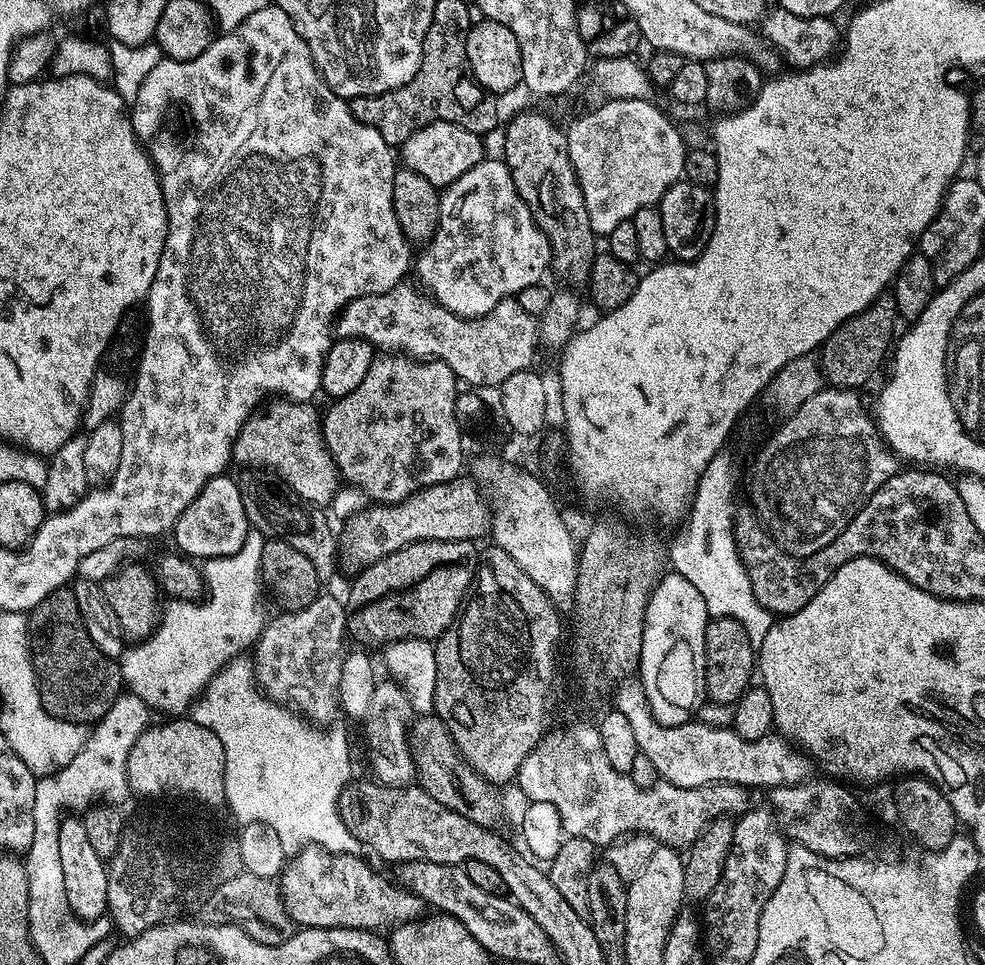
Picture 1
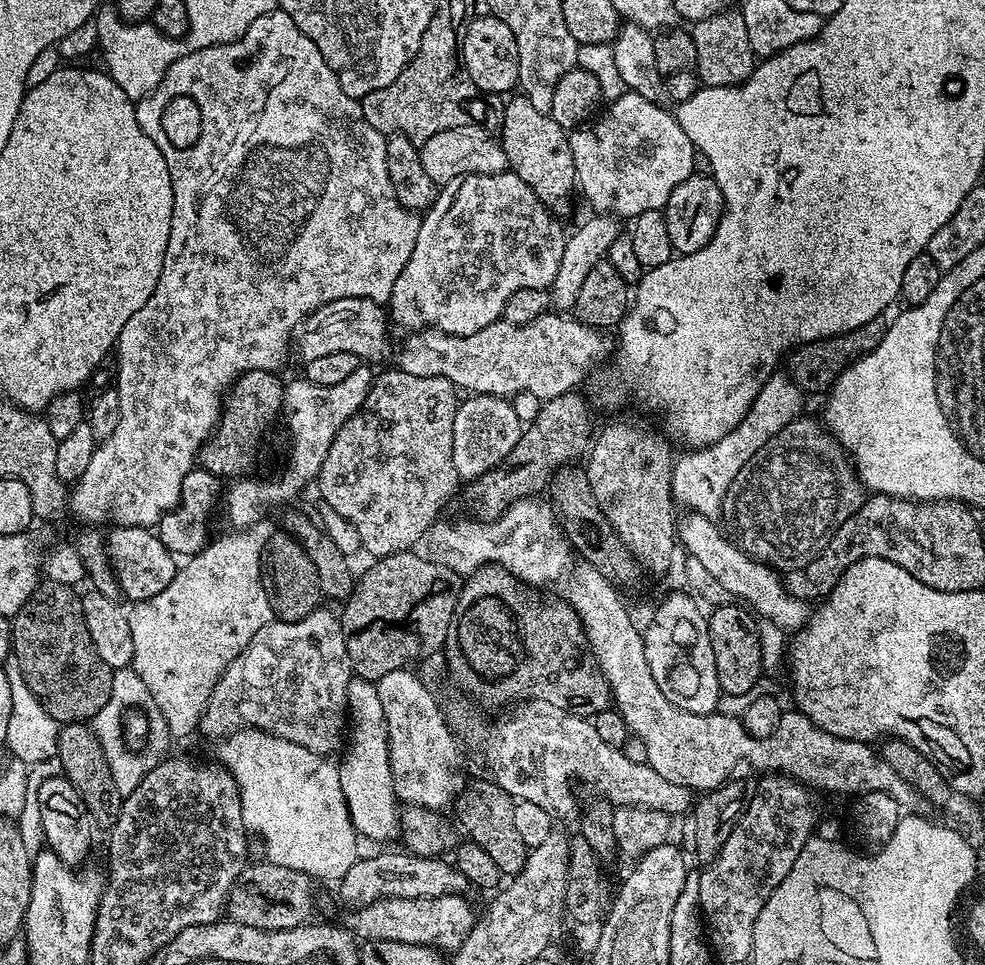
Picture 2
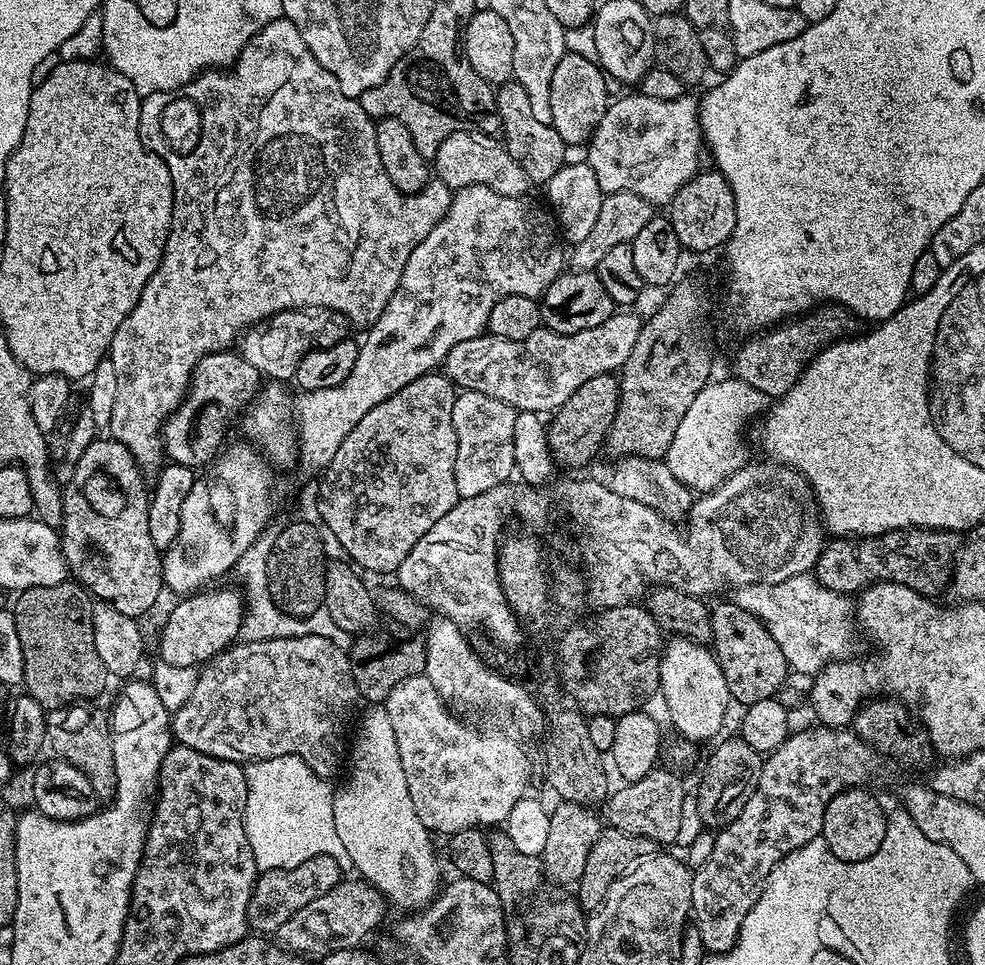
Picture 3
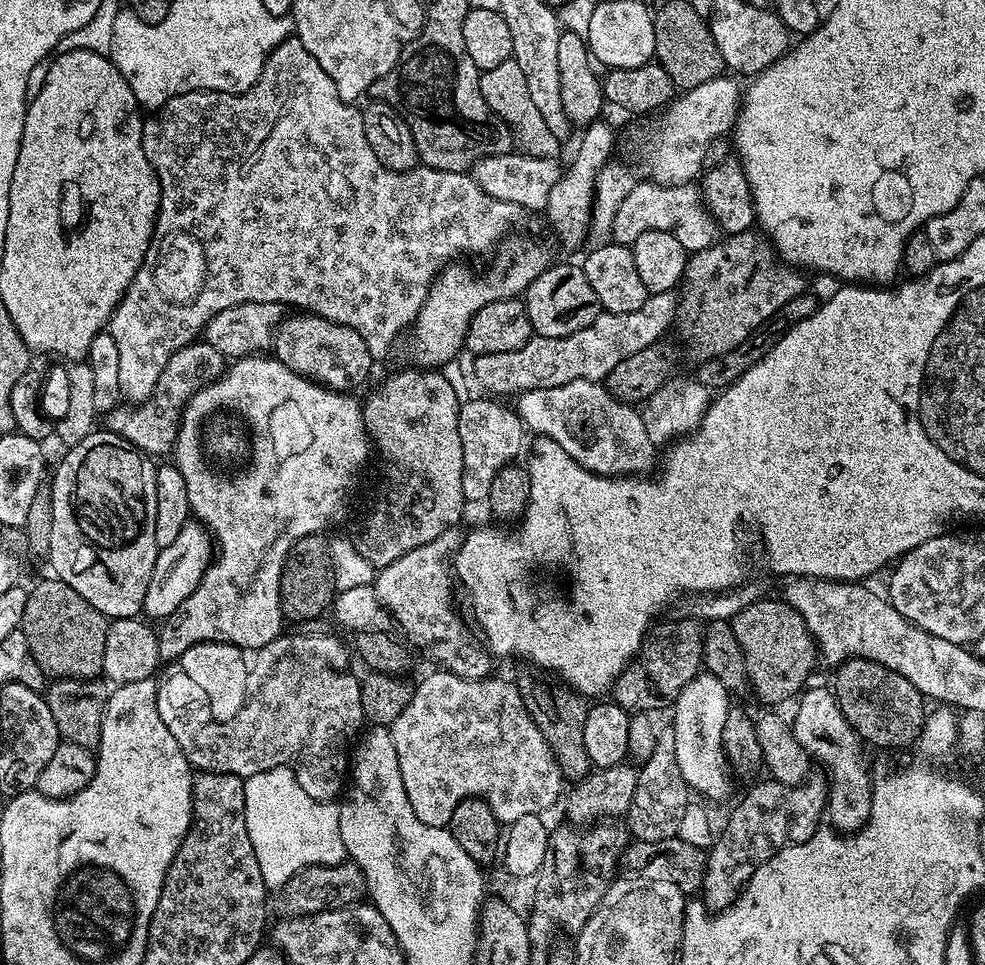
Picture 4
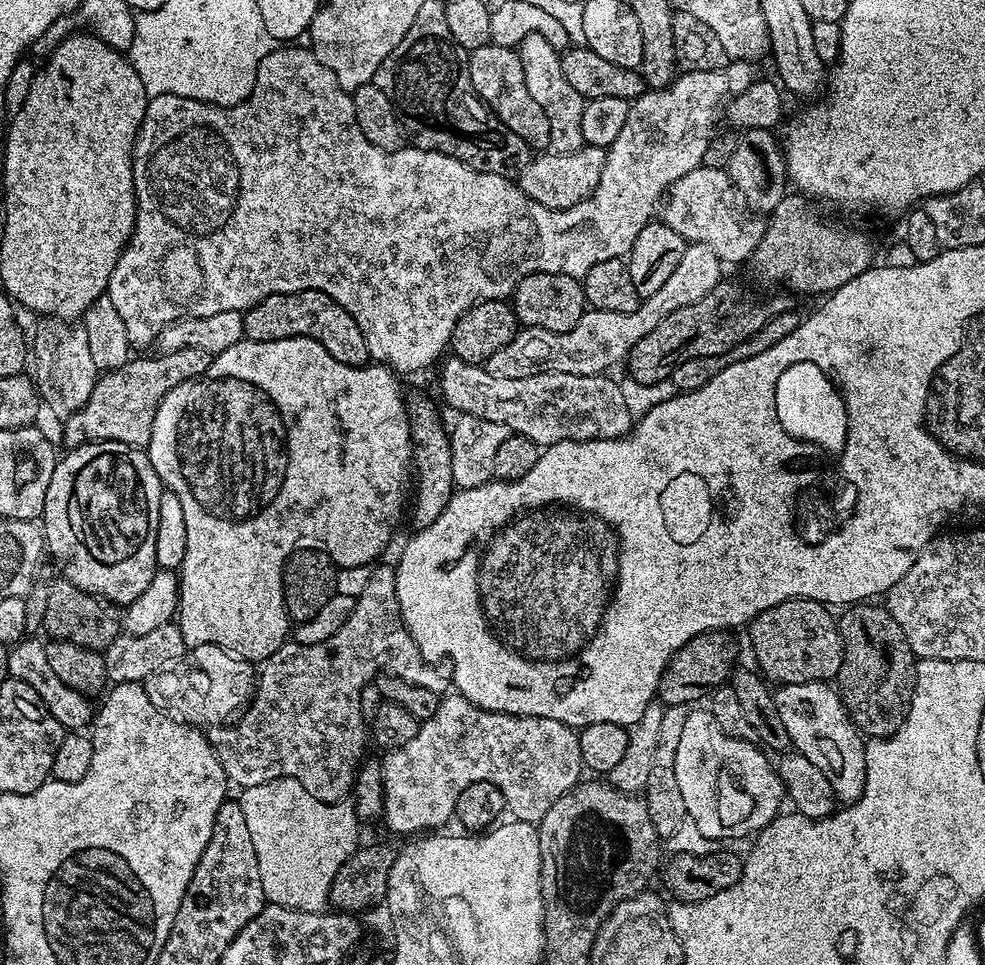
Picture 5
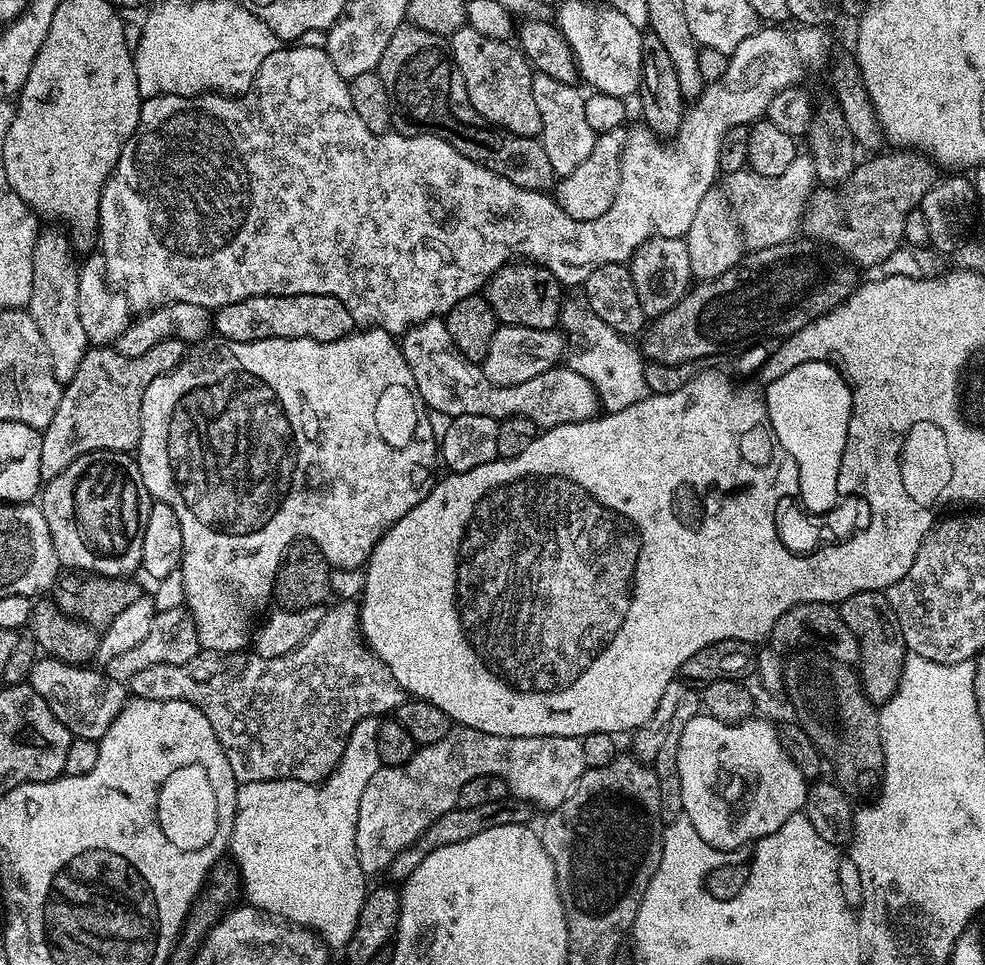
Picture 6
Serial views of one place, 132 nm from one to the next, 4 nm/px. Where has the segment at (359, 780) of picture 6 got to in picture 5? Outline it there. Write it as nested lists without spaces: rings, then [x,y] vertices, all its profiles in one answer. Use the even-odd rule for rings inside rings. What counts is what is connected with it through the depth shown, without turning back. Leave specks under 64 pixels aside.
[[[271,780],[270,782],[262,782],[258,786],[250,786],[243,789],[242,795],[239,797],[242,810],[246,814],[246,826],[250,829],[250,839],[254,842],[254,854],[258,854],[258,874],[262,874],[262,890],[264,898],[268,904],[277,904],[283,908],[297,908],[300,912],[323,912],[329,907],[329,892],[331,883],[334,882],[334,876],[338,873],[339,867],[342,866],[350,857],[355,854],[358,849],[360,840],[361,821],[356,815],[355,807],[348,802],[337,802],[335,804],[327,804],[318,798],[314,798],[304,789],[296,780]]]

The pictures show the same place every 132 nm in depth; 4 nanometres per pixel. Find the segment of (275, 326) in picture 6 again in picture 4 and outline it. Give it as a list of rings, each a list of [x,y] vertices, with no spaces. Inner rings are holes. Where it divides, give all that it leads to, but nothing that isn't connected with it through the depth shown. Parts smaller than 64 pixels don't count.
[[[311,312],[285,315],[274,333],[274,356],[290,370],[336,392],[351,393],[372,372],[374,361],[362,334]]]

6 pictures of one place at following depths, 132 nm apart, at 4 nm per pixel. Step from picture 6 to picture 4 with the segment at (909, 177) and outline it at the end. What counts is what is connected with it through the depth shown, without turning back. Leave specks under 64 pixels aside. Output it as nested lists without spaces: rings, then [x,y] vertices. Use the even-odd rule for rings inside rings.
[[[752,230],[729,235],[706,250],[691,253],[684,268],[684,293],[681,291],[678,296],[678,316],[681,321],[688,320],[684,336],[693,354],[700,360],[708,360],[711,356],[724,356],[740,344],[749,343],[755,328],[762,327],[775,312],[783,313],[785,306],[794,298],[805,295],[804,276],[801,269],[781,260],[763,235]]]

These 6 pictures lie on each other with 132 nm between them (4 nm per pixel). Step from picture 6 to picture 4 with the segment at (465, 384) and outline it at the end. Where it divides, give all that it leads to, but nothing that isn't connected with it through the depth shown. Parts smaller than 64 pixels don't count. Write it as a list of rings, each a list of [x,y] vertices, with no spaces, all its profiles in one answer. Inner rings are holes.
[[[575,380],[553,388],[539,388],[529,392],[521,392],[515,401],[514,411],[524,423],[529,433],[540,432],[541,437],[558,442],[574,462],[578,462],[586,470],[597,472],[599,476],[627,476],[644,474],[652,464],[652,455],[658,452],[657,445],[652,443],[644,418],[633,405],[625,404],[608,393],[603,383],[594,380]]]

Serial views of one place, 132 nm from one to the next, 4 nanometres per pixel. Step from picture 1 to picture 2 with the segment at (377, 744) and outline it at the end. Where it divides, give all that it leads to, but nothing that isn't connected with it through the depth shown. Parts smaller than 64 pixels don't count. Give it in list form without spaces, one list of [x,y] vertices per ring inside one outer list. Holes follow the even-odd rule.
[[[408,668],[386,674],[378,681],[376,689],[378,699],[382,701],[382,710],[386,710],[390,774],[397,801],[413,808],[451,809],[462,791],[460,748],[431,690],[422,681],[416,680],[415,674]]]

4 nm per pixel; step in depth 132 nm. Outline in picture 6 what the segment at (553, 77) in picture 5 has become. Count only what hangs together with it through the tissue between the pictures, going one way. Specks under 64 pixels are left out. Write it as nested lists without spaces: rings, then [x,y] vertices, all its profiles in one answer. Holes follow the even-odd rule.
[[[539,74],[533,75],[532,85],[534,86],[534,103],[538,105],[538,114],[542,114],[542,130],[539,139],[546,150],[546,158],[550,158],[553,173],[560,178],[574,174],[574,170],[578,170],[578,166],[582,166],[582,162],[586,162],[586,158],[590,158],[590,150],[594,150],[598,139],[598,135],[590,128],[589,120],[586,119],[585,93],[580,93],[579,87],[563,84]]]

